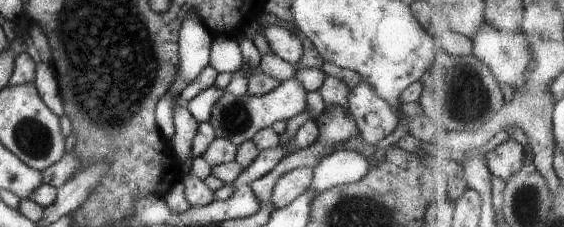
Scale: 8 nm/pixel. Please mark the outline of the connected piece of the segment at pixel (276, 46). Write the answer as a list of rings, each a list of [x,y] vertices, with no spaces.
[[[278,24],[264,26],[261,30],[270,51],[281,60],[296,65],[302,56],[302,42],[295,32],[290,32]]]

